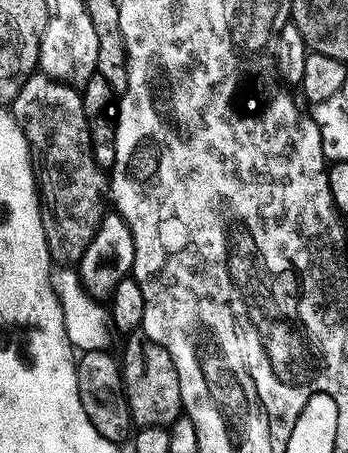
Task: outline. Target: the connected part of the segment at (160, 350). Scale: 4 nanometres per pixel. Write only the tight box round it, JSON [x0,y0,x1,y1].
[121,333,183,428]

